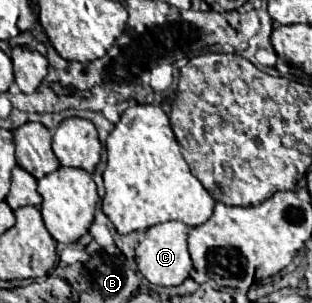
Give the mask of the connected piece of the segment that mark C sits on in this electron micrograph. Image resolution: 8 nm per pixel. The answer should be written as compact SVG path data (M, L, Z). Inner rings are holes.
M181 221L159 223L141 233L141 241L135 249L135 261L137 261L139 271L149 283L173 287L173 285L181 285L189 277L193 263L187 251L187 235L189 235L189 227Z

